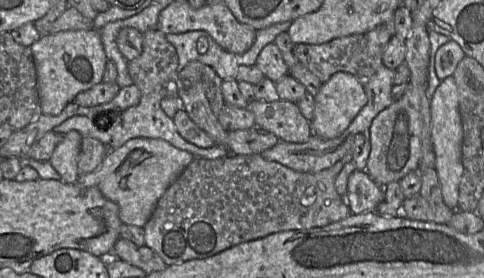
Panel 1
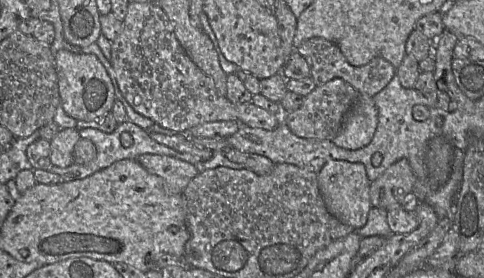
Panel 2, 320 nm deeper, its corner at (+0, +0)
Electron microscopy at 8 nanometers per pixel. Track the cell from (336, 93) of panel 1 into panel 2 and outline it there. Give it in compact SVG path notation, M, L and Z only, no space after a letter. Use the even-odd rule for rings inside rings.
M360 94L346 114L333 143L341 148L357 150L367 146L376 131L378 110L373 98Z

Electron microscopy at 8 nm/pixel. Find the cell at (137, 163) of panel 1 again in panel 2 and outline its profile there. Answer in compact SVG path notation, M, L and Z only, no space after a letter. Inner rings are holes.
M143 154L136 160L148 172L163 178L174 194L182 194L188 183L199 173L194 164L172 156Z

